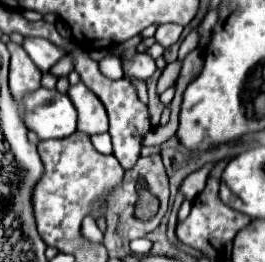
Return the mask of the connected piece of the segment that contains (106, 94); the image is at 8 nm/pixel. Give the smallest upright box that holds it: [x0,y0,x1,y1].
[69,48,151,170]

